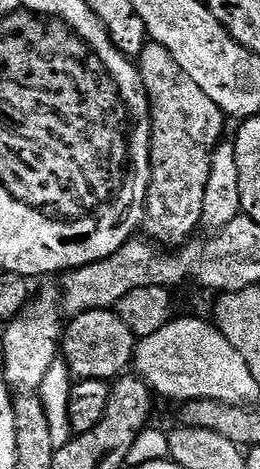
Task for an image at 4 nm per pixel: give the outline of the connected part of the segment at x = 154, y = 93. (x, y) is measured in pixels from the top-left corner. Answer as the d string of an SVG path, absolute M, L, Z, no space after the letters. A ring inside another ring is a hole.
M148 42L137 57L137 67L151 107L151 181L147 195L147 213L143 215L142 227L146 235L159 246L182 246L192 239L195 231L200 231L202 210L204 209L205 188L208 185L214 150L224 139L223 120L225 113L177 66L177 58L165 50L165 46Z

